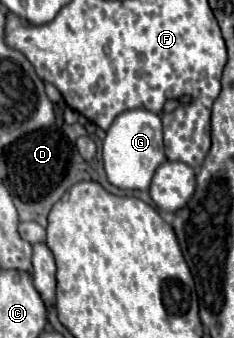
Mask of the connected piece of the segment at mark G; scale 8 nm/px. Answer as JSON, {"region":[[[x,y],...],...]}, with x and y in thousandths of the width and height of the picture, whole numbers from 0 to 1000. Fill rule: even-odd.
{"region":[[[632,322],[530,328],[453,388],[436,417],[436,482],[462,536],[530,565],[632,565],[650,518],[675,488],[709,476],[701,423],[692,423],[692,358],[684,340]]]}

